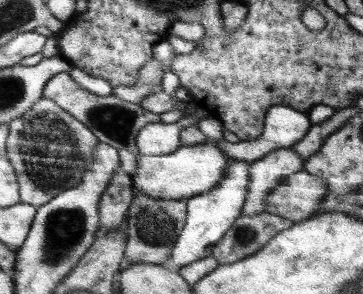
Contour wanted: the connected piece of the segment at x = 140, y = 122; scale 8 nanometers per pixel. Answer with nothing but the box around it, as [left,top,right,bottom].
[43,74,160,156]

